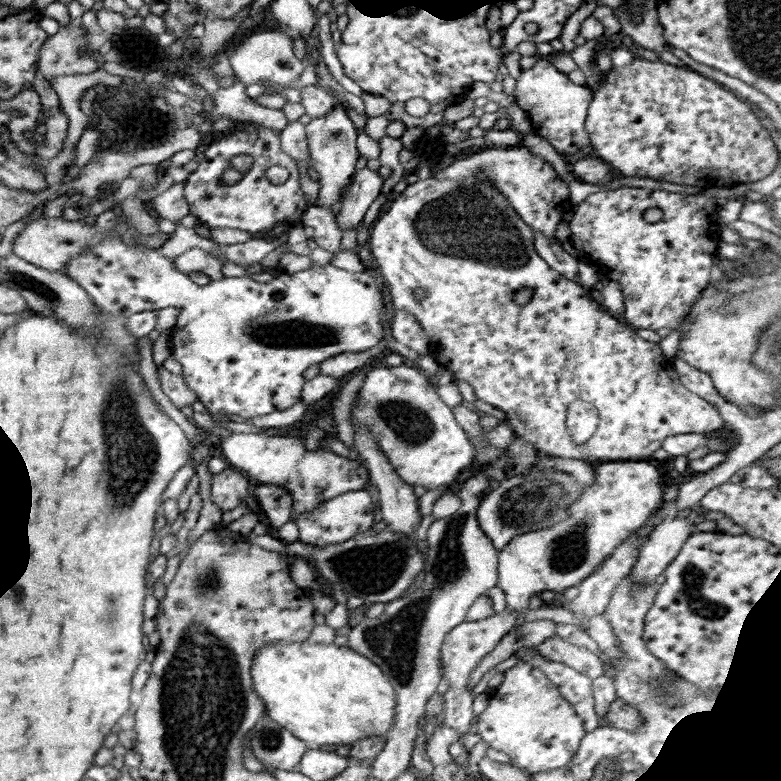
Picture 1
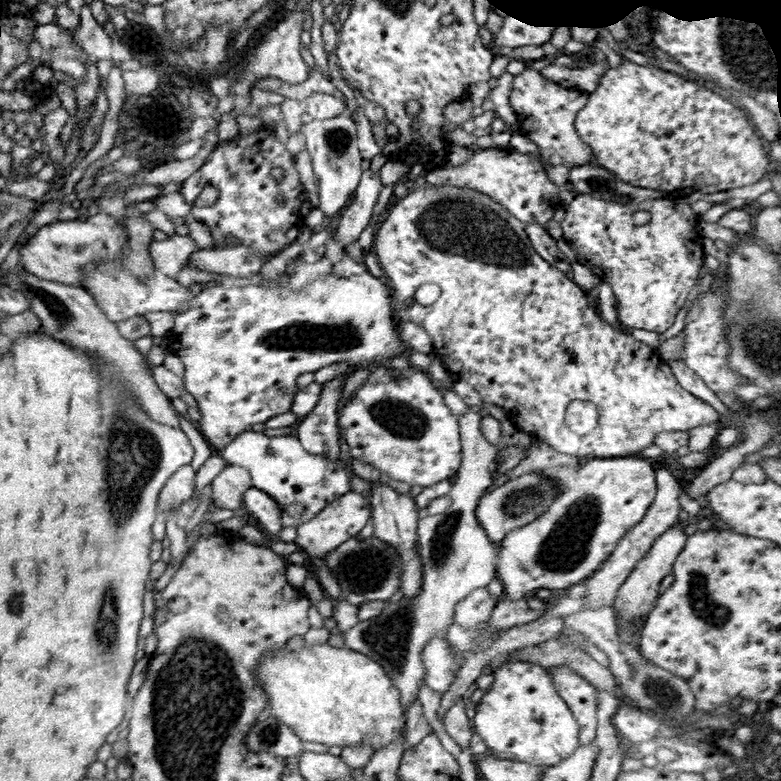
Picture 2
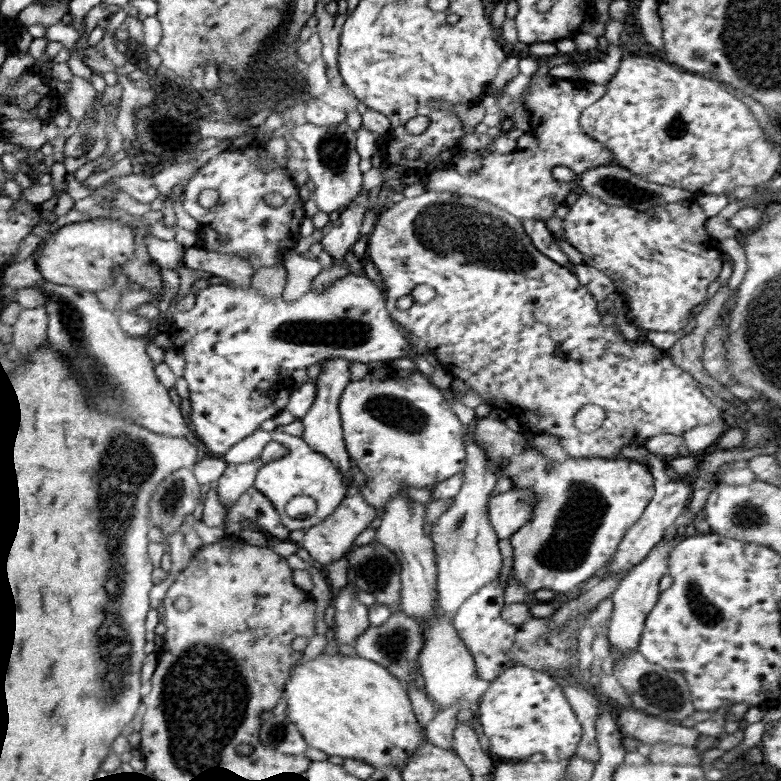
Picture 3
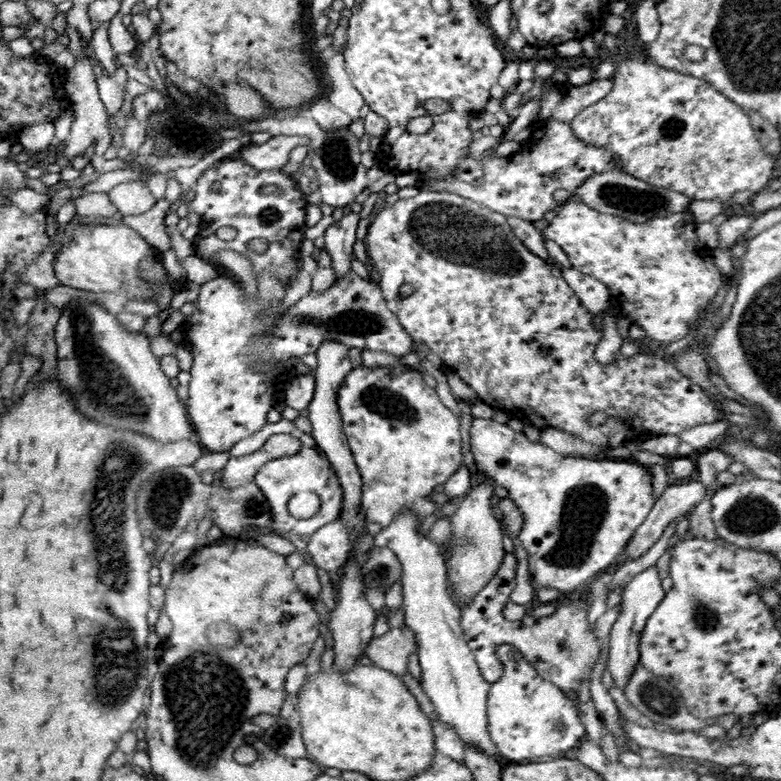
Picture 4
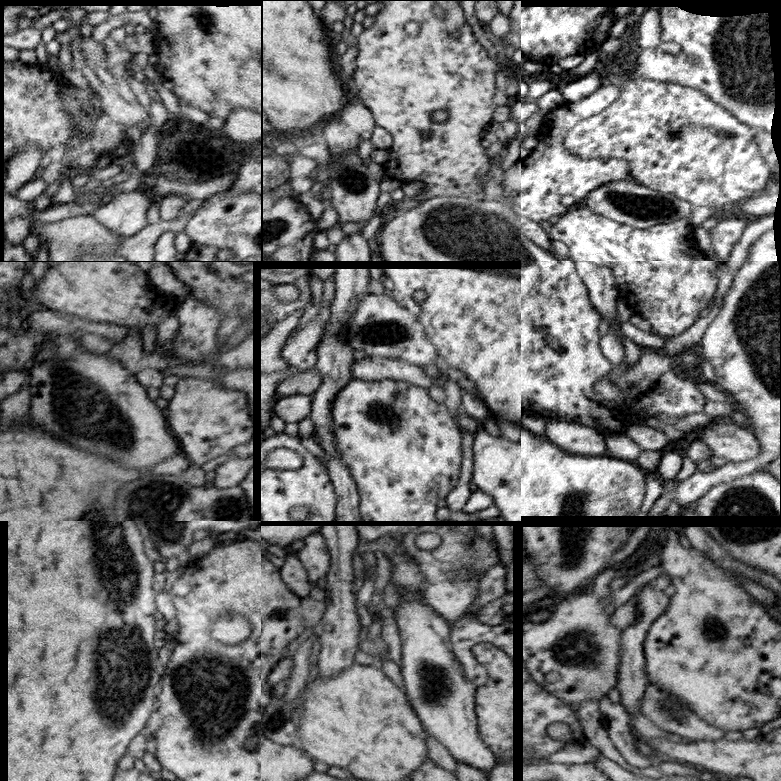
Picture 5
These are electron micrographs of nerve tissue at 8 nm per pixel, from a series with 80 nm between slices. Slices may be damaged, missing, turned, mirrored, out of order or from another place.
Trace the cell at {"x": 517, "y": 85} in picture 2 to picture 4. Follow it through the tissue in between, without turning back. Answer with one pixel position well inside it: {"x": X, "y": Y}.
{"x": 521, "y": 185}

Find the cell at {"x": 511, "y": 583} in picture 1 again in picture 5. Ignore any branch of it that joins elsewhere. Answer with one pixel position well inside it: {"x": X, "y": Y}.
{"x": 573, "y": 510}

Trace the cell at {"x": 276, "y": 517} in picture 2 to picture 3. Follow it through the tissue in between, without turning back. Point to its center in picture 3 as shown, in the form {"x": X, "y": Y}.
{"x": 252, "y": 507}

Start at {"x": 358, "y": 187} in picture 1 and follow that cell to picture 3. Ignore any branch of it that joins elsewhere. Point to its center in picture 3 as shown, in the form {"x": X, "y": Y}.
{"x": 345, "y": 233}

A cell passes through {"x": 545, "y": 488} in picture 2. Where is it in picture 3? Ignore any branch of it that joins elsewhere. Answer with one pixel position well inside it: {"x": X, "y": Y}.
{"x": 508, "y": 512}

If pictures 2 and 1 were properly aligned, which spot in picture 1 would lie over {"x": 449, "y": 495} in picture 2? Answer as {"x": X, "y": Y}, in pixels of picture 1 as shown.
{"x": 456, "y": 496}

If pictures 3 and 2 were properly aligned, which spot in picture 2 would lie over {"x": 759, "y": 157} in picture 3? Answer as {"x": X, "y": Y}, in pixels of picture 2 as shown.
{"x": 748, "y": 162}

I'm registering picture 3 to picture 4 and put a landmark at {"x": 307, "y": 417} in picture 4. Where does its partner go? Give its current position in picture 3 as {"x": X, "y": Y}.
{"x": 304, "y": 424}

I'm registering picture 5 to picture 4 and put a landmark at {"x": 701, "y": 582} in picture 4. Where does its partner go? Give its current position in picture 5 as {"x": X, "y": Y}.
{"x": 704, "y": 587}

